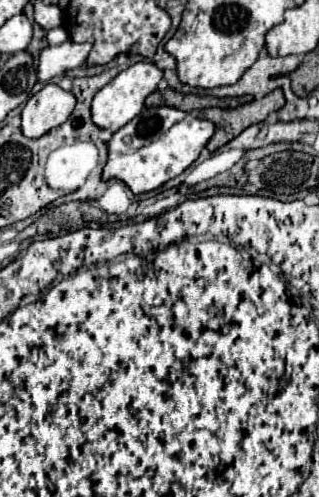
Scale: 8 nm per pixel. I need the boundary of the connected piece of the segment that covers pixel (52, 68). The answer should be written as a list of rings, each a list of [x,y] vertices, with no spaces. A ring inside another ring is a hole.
[[[66,41],[56,47],[46,47],[40,55],[38,65],[40,81],[46,83],[52,77],[58,77],[70,69],[84,65],[90,49],[92,49],[90,43],[74,43],[74,41]]]

